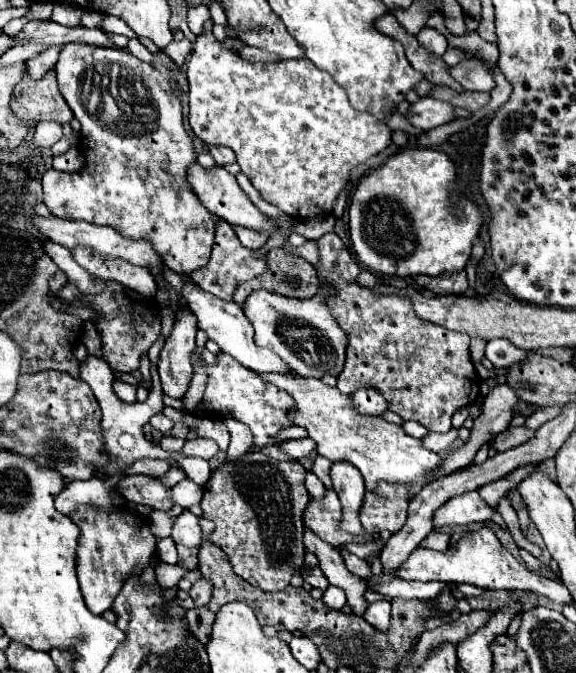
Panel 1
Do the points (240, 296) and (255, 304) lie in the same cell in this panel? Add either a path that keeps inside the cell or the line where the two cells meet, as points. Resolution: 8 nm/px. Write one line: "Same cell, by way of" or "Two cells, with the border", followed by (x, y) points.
Two cells, with the border (243, 308), (246, 299), (254, 291), (260, 289), (299, 300), (311, 299), (321, 290)

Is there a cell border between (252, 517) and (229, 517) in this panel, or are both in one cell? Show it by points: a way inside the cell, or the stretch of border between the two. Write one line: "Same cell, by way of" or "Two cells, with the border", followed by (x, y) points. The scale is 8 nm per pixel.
Same cell, by way of (241, 518)

